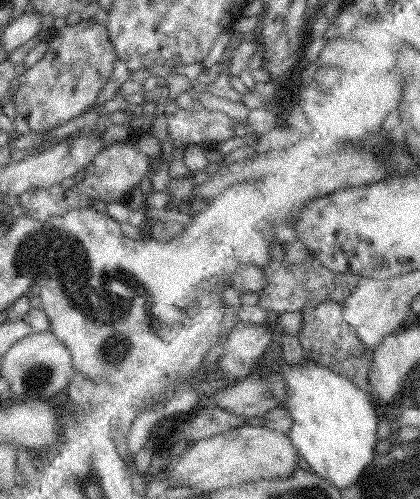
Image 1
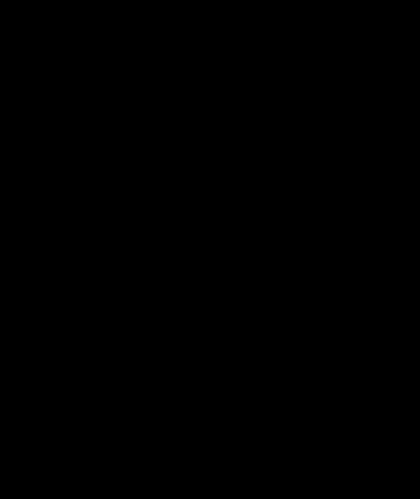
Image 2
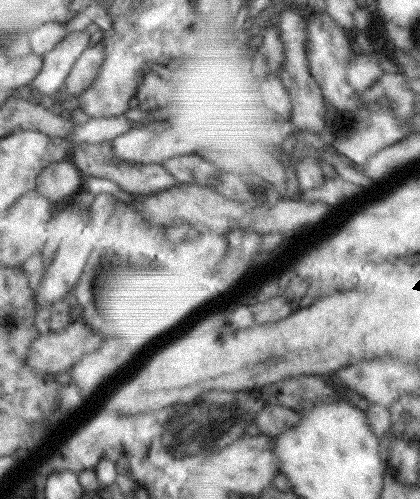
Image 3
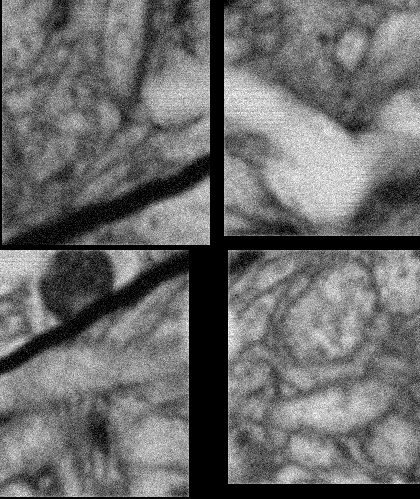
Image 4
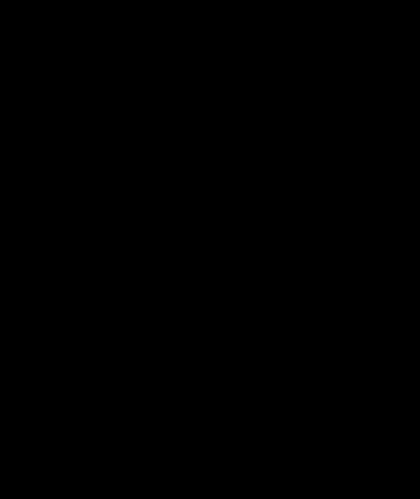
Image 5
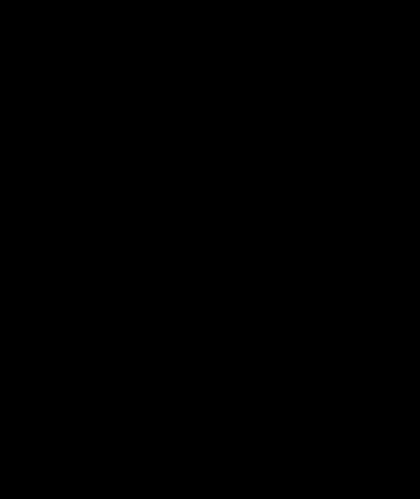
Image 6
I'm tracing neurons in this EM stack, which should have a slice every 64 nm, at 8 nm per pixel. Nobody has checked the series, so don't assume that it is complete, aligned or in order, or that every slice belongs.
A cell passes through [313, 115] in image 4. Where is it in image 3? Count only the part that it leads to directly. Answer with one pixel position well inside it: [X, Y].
[332, 463]

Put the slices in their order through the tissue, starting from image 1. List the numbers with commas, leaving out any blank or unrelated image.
1, 4, 3

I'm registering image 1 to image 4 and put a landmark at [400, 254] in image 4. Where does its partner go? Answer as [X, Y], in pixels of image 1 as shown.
[134, 6]

